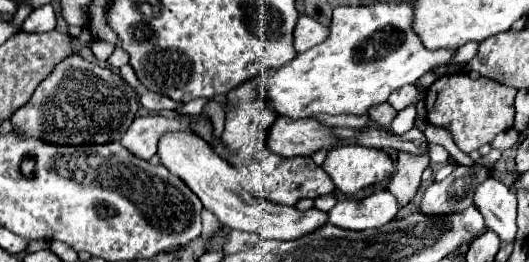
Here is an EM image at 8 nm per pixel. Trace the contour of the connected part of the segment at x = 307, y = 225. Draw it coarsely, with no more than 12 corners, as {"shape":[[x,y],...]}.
{"shape":[[167,133],[157,155],[229,229],[291,241],[327,223],[255,199],[197,135]]}

